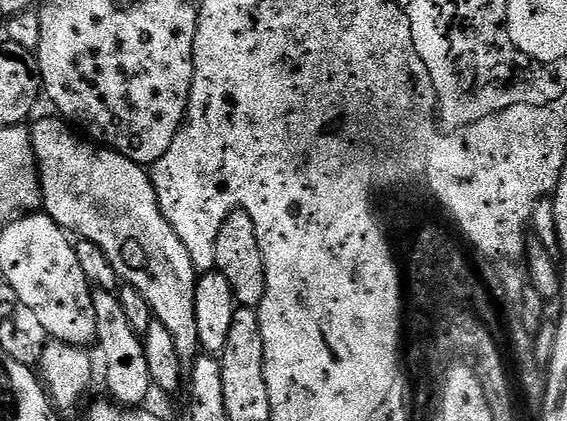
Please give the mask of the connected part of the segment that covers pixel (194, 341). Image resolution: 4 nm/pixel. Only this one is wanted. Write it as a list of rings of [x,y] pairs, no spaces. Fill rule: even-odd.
[[[56,116],[51,117],[37,117],[30,126],[30,137],[40,176],[43,213],[50,215],[66,232],[80,234],[76,236],[83,241],[98,244],[98,248],[106,252],[106,260],[110,260],[117,279],[136,289],[151,308],[153,319],[166,324],[166,332],[170,332],[170,337],[174,339],[174,348],[178,348],[181,366],[191,367],[201,353],[198,320],[194,316],[198,271],[190,260],[190,252],[186,252],[182,240],[178,240],[178,232],[174,232],[166,216],[162,216],[151,173],[116,150],[109,150],[85,140],[67,121]]]

